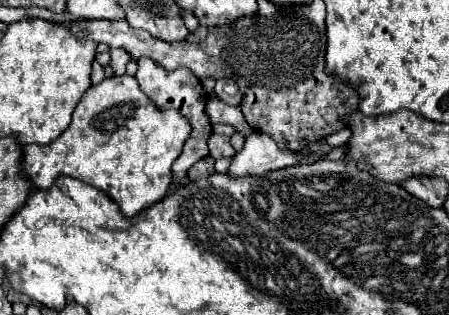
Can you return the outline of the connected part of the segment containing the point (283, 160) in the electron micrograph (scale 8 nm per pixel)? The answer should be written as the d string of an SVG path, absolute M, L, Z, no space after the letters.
M255 131L245 141L243 151L239 151L233 157L227 175L229 177L247 177L247 175L261 177L271 171L279 171L283 167L297 165L299 159L301 159L299 153L281 151L271 137L267 137L261 131Z

